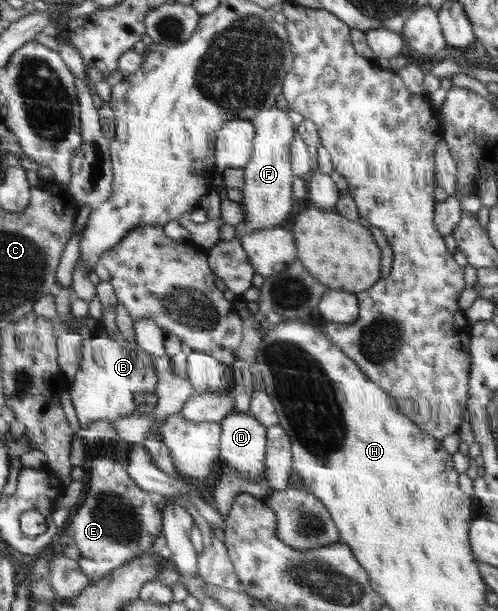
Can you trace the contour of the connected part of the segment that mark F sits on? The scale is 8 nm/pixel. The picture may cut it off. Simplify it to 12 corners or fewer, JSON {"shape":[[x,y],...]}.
{"shape":[[288,107],[261,108],[243,168],[251,231],[289,224]]}

